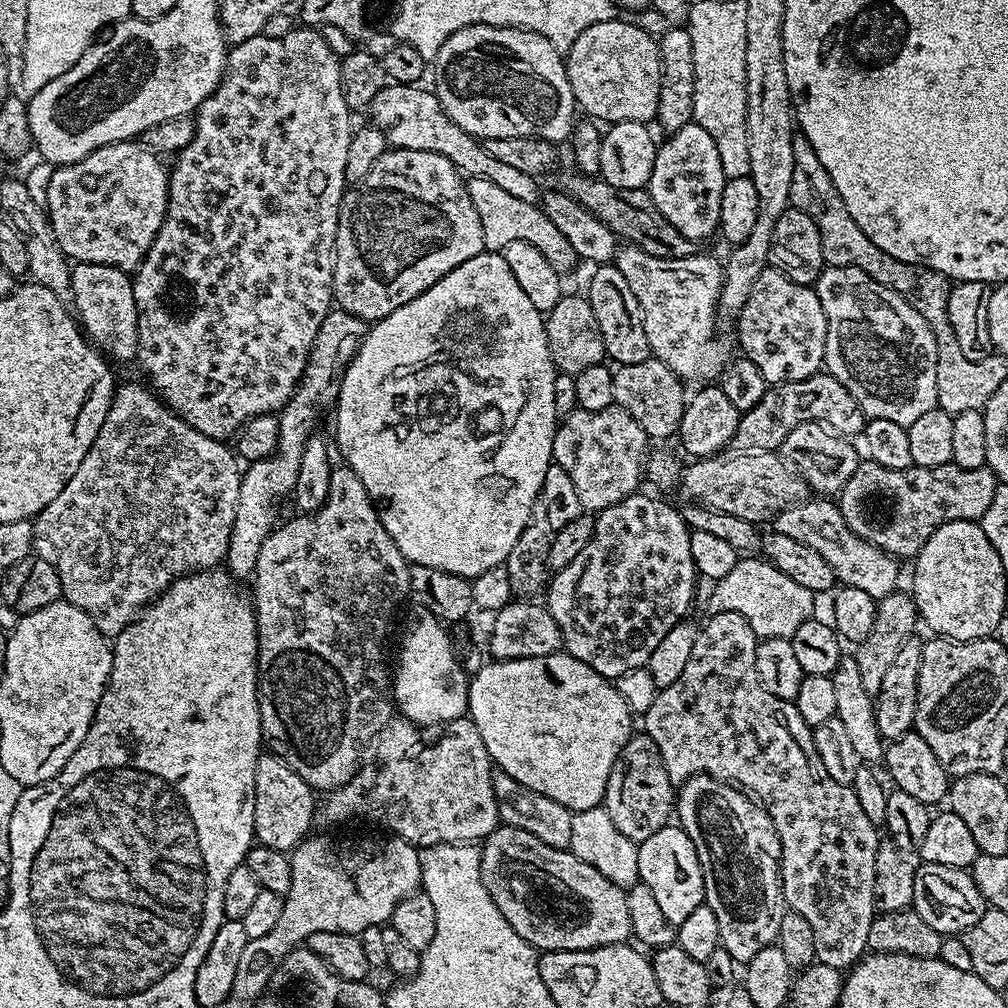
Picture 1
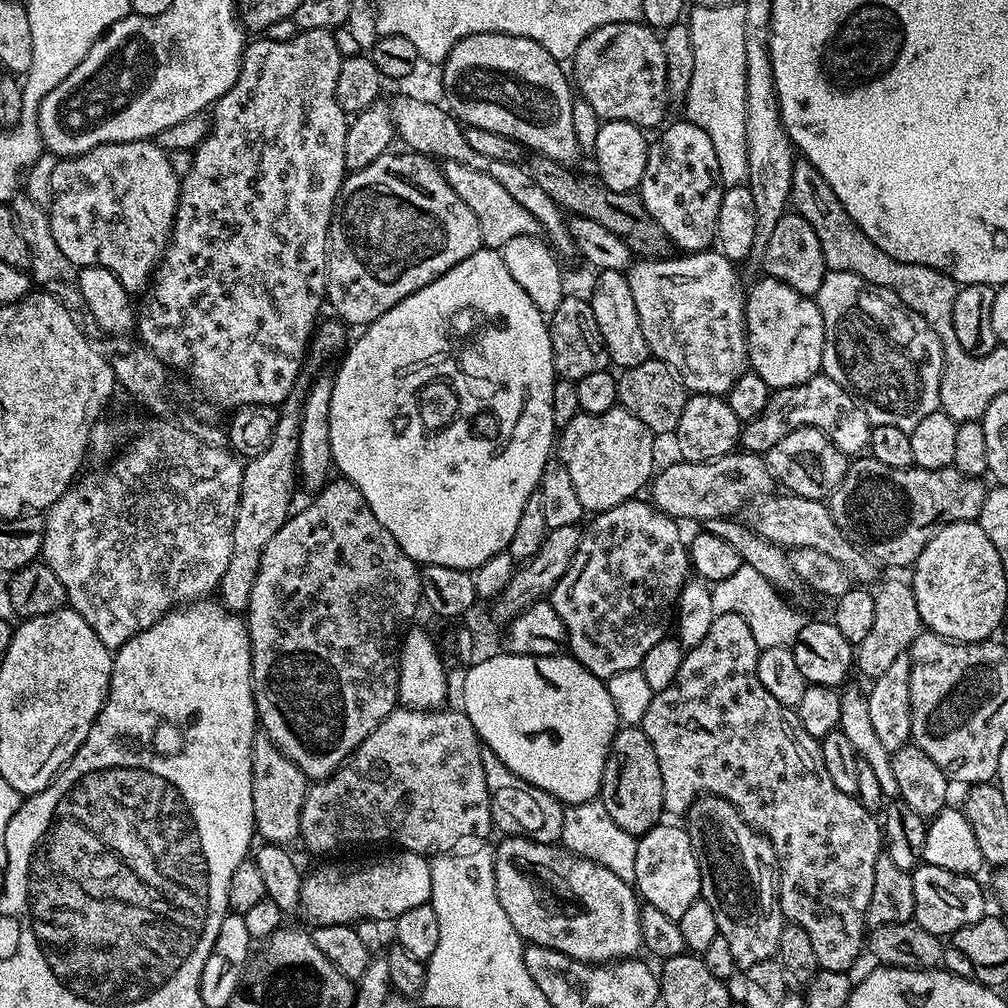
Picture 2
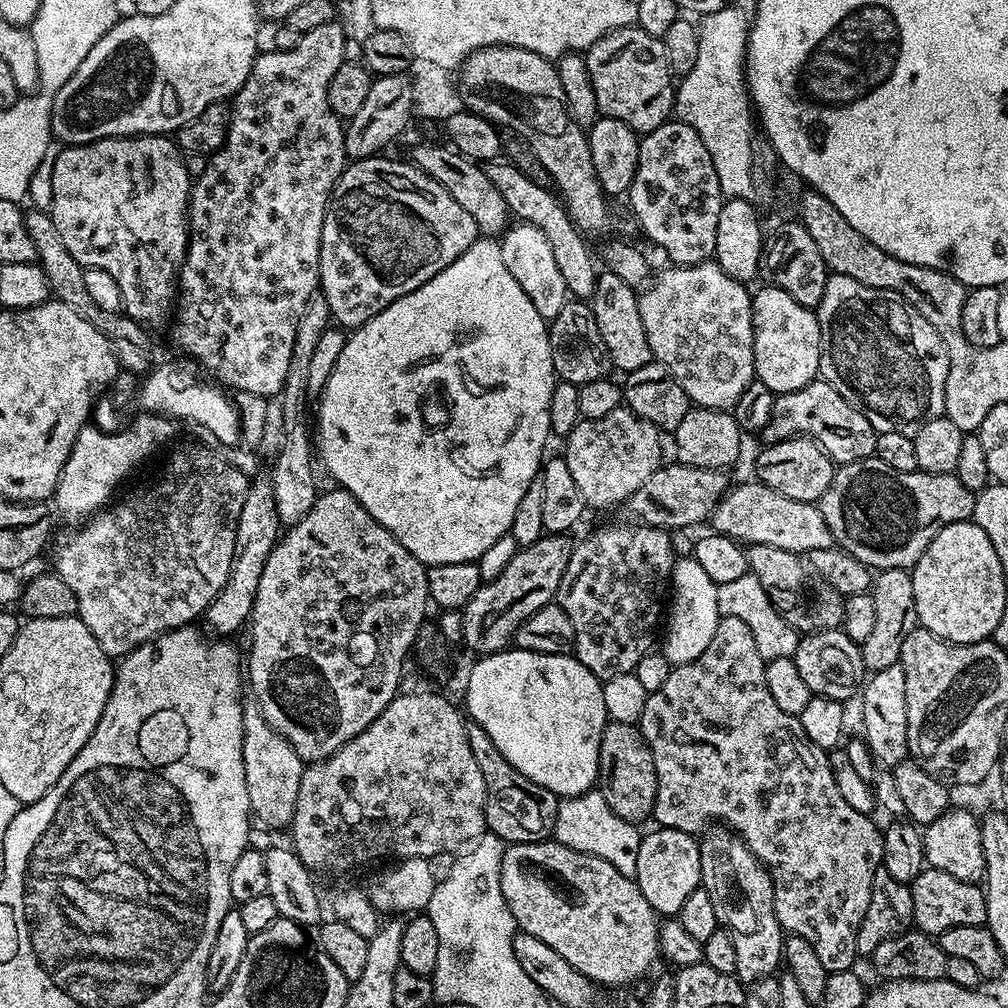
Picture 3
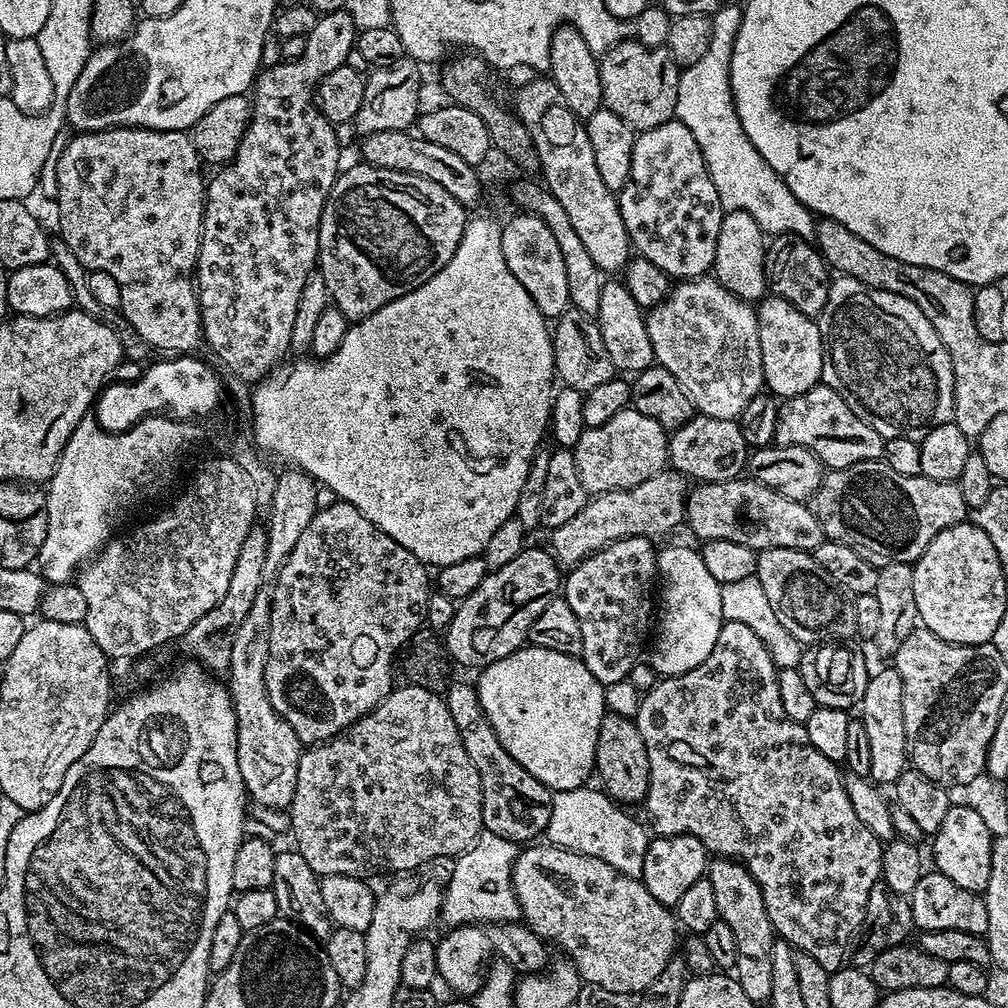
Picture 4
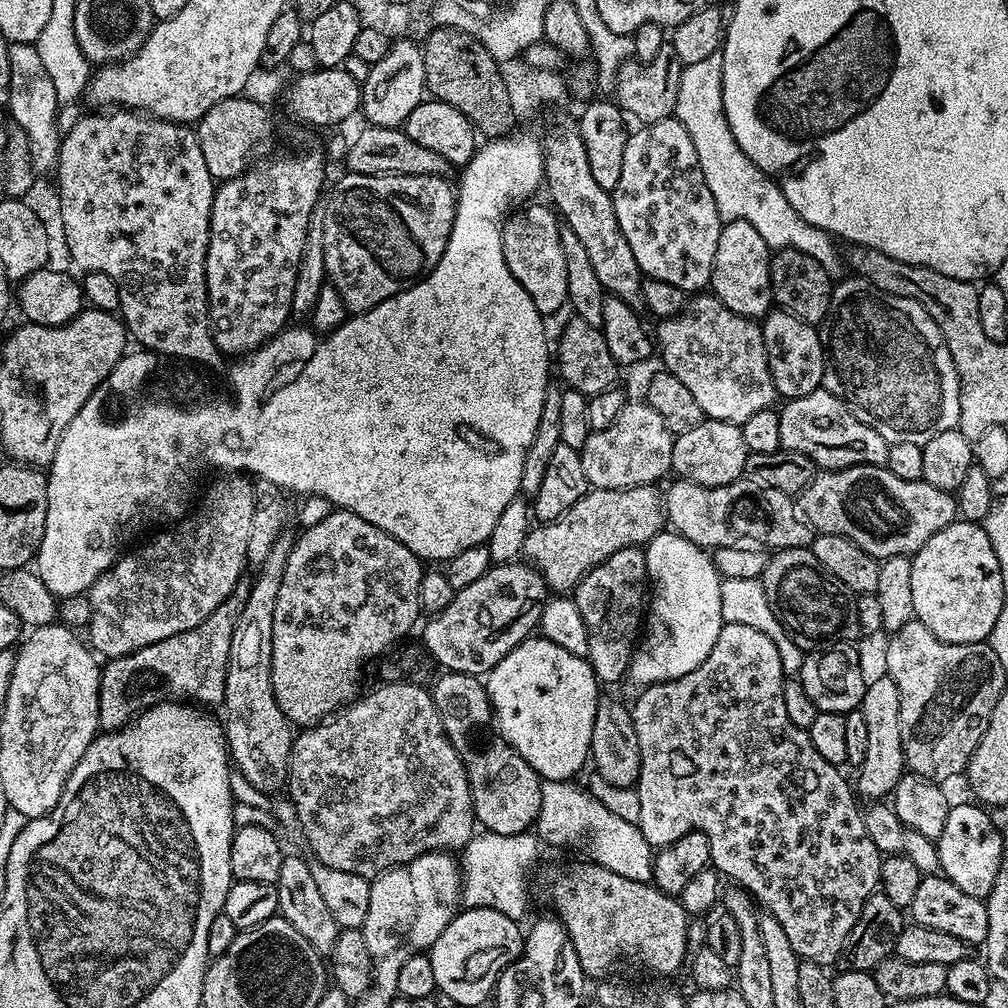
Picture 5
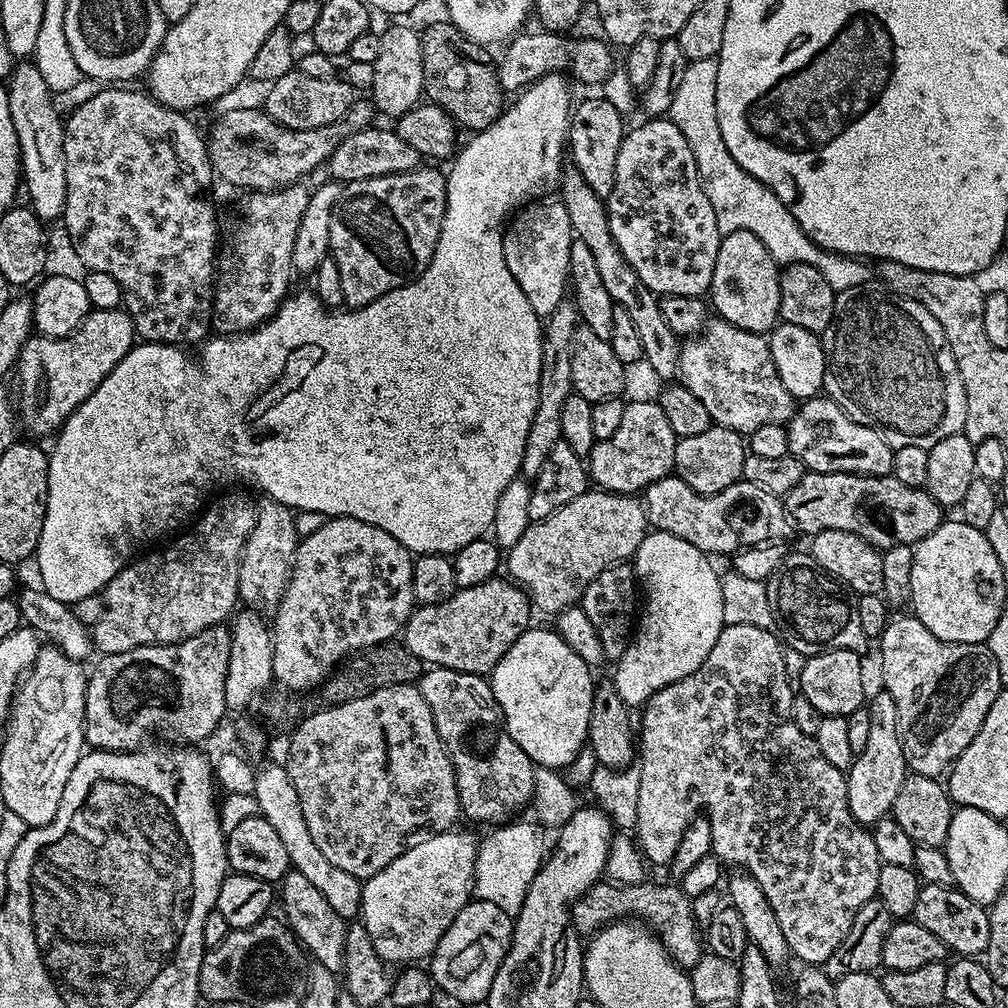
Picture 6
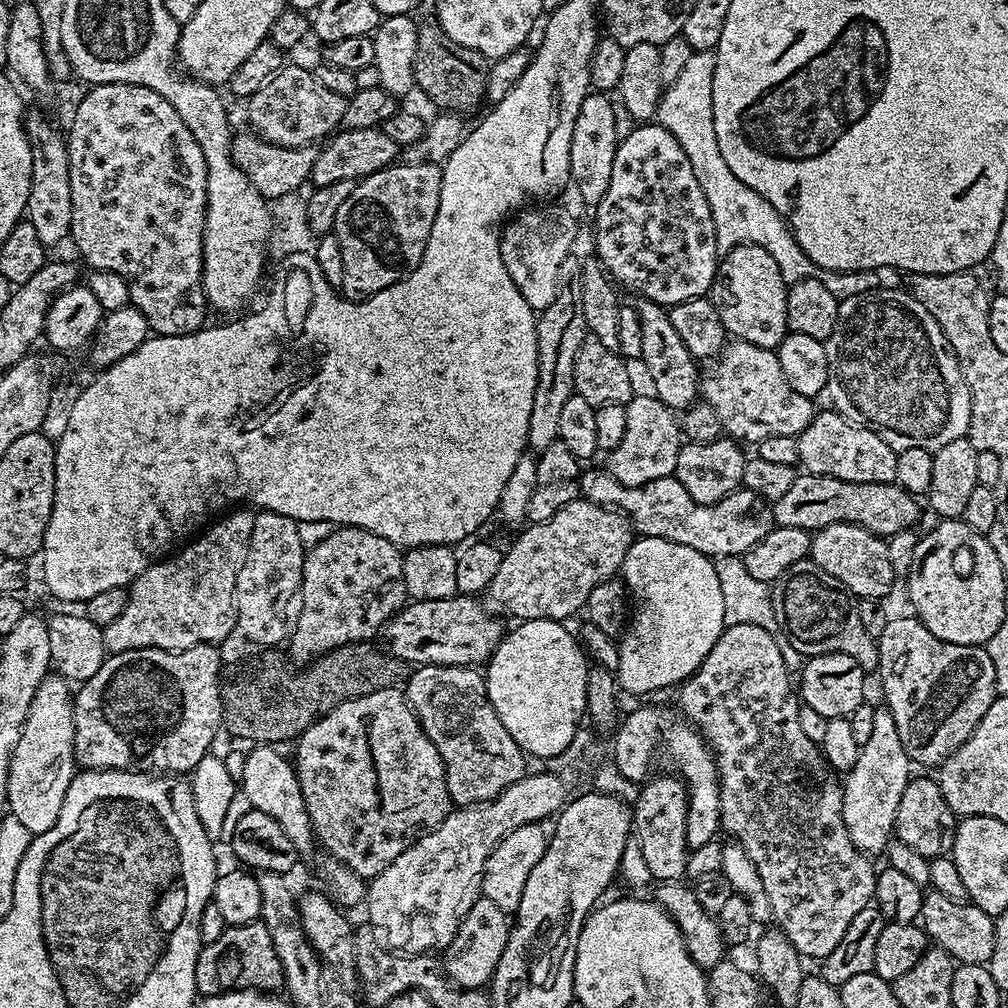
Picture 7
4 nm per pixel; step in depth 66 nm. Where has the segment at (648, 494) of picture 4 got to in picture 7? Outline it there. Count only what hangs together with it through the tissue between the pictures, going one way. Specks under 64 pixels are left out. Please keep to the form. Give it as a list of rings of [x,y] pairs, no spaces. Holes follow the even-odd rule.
[[[583,498],[570,502],[566,506],[562,506],[562,510],[558,510],[558,514],[554,514],[554,518],[546,518],[546,522],[541,524],[528,524],[523,529],[524,533],[513,542],[509,548],[506,548],[502,563],[498,566],[498,574],[494,574],[494,582],[490,582],[486,593],[487,603],[490,605],[491,611],[496,614],[505,614],[509,612],[513,616],[513,621],[523,622],[526,620],[558,620],[561,622],[567,621],[567,616],[572,616],[576,611],[583,609],[590,598],[590,590],[594,590],[594,586],[598,586],[604,580],[613,579],[623,569],[624,559],[630,550],[634,539],[634,529],[629,522],[628,517],[623,512],[610,507],[604,508],[600,504],[595,504]]]

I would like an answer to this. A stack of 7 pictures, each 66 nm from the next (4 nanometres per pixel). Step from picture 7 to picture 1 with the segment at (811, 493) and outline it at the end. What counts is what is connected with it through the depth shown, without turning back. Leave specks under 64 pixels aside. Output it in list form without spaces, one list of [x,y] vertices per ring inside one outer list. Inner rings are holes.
[[[861,459],[850,482],[838,493],[838,507],[846,526],[866,542],[897,558],[914,558],[926,546],[930,534],[946,522],[975,520],[986,514],[998,481],[987,466],[966,470],[957,464],[933,468],[890,470],[878,462]]]

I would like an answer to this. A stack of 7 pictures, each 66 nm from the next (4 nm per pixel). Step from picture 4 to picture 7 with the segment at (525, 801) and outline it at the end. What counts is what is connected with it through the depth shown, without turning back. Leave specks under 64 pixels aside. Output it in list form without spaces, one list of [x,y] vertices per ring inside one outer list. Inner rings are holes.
[[[437,664],[419,665],[409,675],[406,681],[406,695],[408,705],[416,711],[416,717],[424,733],[434,742],[438,754],[444,763],[446,770],[446,786],[453,805],[471,806],[473,804],[485,804],[493,800],[498,794],[502,794],[514,782],[518,782],[525,775],[525,752],[510,738],[510,730],[502,726],[502,718],[494,710],[494,706],[488,697],[488,681],[480,676],[475,667],[469,666],[438,666]]]

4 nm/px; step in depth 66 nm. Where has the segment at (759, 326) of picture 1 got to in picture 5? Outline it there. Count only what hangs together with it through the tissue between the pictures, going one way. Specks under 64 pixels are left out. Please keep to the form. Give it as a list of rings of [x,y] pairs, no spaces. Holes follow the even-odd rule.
[[[772,310],[763,317],[762,327],[766,358],[777,397],[785,401],[802,398],[823,385],[826,353],[821,333],[813,325],[802,322],[802,318],[794,318],[789,312]]]

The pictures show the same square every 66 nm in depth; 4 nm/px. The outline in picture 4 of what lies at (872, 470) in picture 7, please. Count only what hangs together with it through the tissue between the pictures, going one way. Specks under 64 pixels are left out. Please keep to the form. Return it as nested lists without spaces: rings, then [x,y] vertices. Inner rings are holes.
[[[823,382],[806,390],[801,396],[787,397],[780,404],[775,443],[782,446],[802,446],[823,462],[825,469],[854,466],[854,462],[878,460],[884,455],[885,439],[858,418],[844,399]]]

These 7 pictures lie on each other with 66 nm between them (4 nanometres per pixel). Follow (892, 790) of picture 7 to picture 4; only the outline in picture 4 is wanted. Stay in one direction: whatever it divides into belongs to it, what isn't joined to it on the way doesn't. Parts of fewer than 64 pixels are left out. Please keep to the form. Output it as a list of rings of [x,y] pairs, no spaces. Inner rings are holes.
[[[895,667],[873,671],[858,705],[858,718],[866,726],[870,741],[870,777],[877,785],[895,785],[898,777],[909,767],[906,746],[906,722],[902,722],[902,678]]]

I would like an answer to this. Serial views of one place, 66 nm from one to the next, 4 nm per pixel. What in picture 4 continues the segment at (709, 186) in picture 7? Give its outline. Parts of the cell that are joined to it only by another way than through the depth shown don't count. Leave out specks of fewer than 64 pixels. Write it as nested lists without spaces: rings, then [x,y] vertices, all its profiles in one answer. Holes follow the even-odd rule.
[[[728,2],[711,13],[712,33],[706,54],[702,54],[701,60],[694,62],[694,66],[680,73],[675,119],[680,120],[690,134],[694,134],[694,142],[698,142],[698,150],[702,150],[710,182],[714,182],[714,190],[718,190],[725,212],[746,210],[746,214],[750,214],[769,237],[789,232],[812,238],[816,234],[814,213],[802,206],[794,194],[790,194],[790,186],[786,186],[780,175],[764,161],[762,154],[754,150],[736,113],[730,86],[730,54],[734,50],[741,11],[739,3]]]

